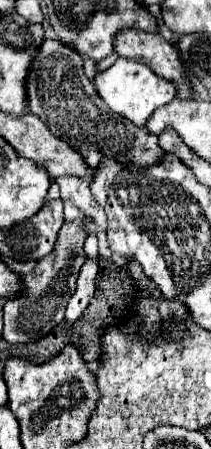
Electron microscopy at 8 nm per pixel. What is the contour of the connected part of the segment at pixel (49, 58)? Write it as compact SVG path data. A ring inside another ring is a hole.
M45 38L41 42L39 52L29 66L25 88L29 112L37 114L57 138L81 152L91 170L97 168L101 156L111 156L119 162L123 162L125 156L133 164L149 166L165 154L159 150L157 138L153 138L145 128L137 128L133 122L111 114L105 102L101 102L93 82L83 72L83 58L59 40Z

